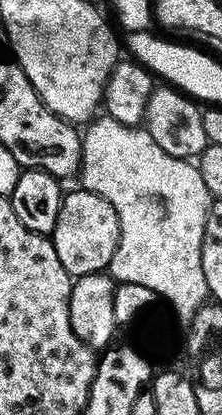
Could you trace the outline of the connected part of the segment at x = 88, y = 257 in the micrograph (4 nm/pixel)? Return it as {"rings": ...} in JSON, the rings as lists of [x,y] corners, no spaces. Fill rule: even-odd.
{"rings":[[[82,187],[76,190],[62,196],[59,217],[51,236],[63,269],[73,278],[100,274],[106,270],[121,239],[118,214],[115,213],[114,206],[93,191]]]}

